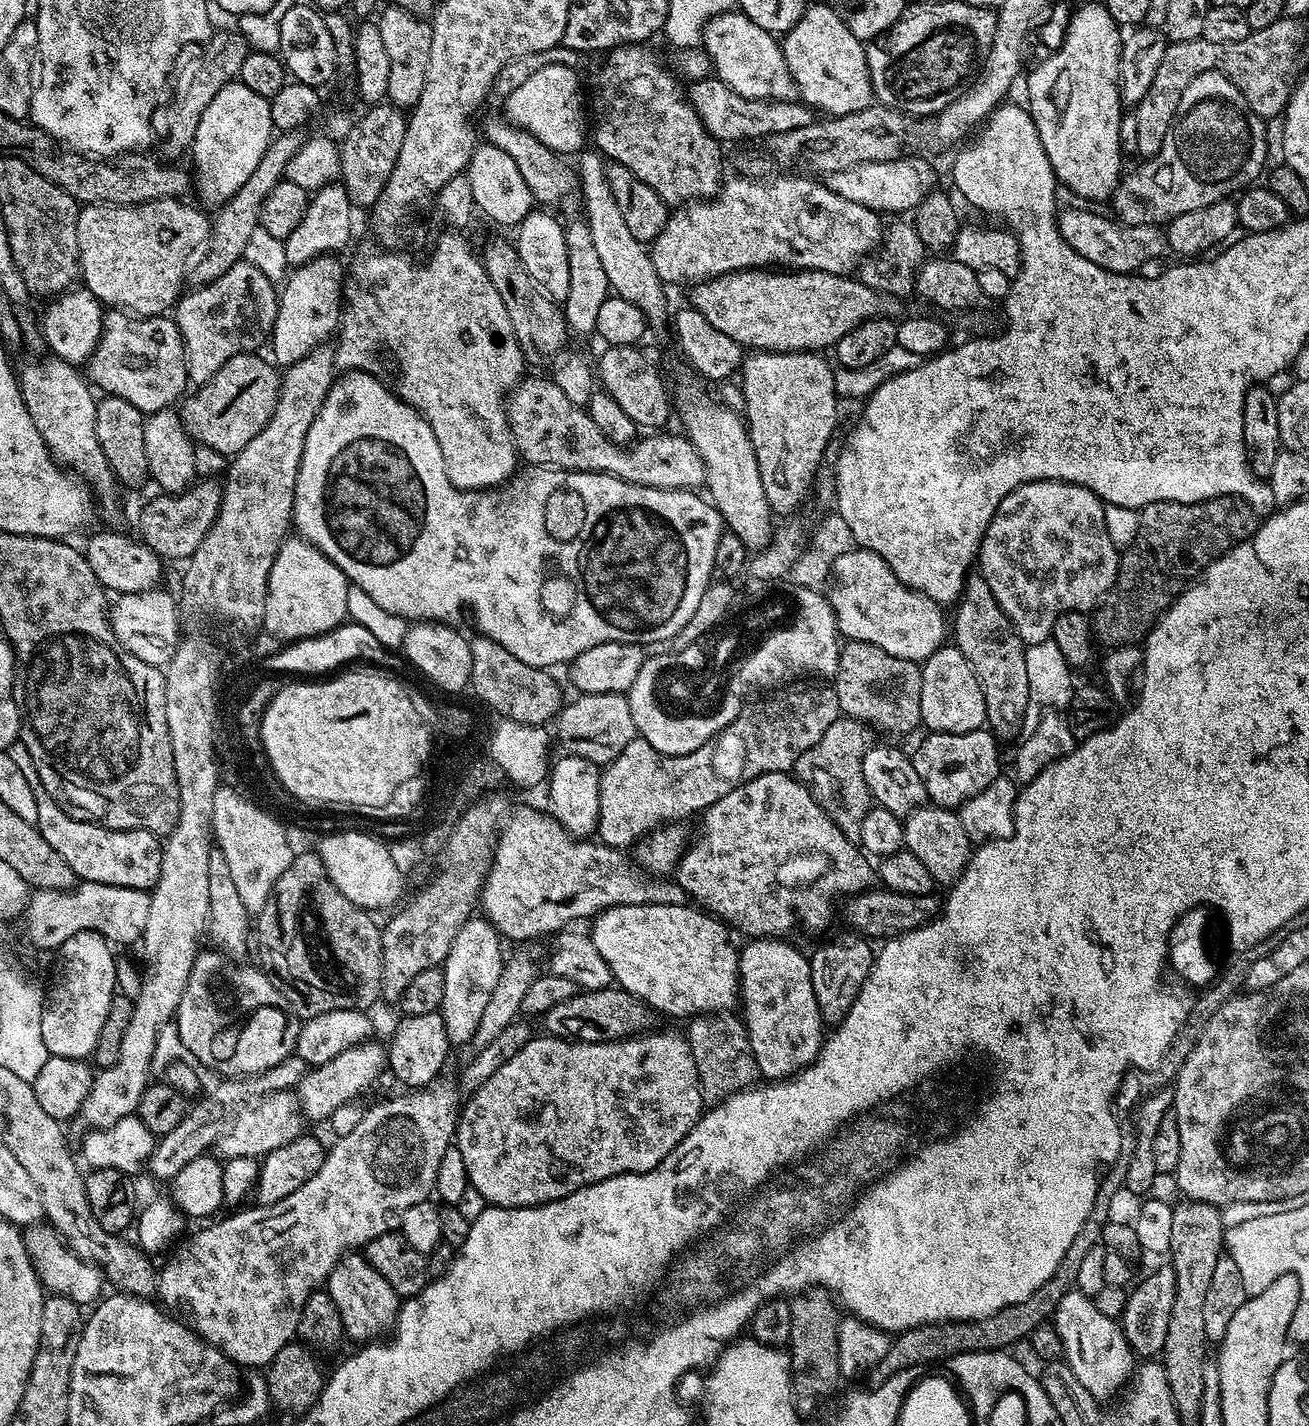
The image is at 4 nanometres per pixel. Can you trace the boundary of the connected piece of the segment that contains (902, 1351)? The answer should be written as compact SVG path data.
M1121 1143L1120 1156L1100 1177L1100 1189L1096 1195L1094 1206L1090 1210L1090 1218L1086 1218L1086 1222L1082 1222L1082 1230L1078 1230L1078 1238L1074 1238L1074 1242L1070 1242L1070 1250L1066 1250L1062 1262L1058 1262L1058 1270L1054 1270L1054 1274L1050 1274L1048 1280L1041 1280L1038 1290L1034 1290L1034 1294L1030 1294L1030 1298L1026 1298L1026 1302L1006 1306L1002 1310L998 1310L998 1314L985 1320L961 1320L907 1328L893 1339L892 1345L886 1351L886 1356L871 1367L870 1375L873 1376L873 1381L889 1380L894 1373L906 1370L910 1366L918 1366L919 1364L935 1366L948 1360L951 1356L957 1356L963 1352L998 1352L1011 1349L1013 1347L1011 1344L1016 1344L1019 1340L1020 1343L1027 1341L1028 1335L1035 1328L1051 1321L1058 1302L1068 1292L1073 1291L1082 1258L1085 1254L1090 1254L1090 1250L1100 1244L1103 1226L1110 1220L1108 1211L1112 1208L1112 1199L1124 1188L1126 1166L1131 1154L1132 1144Z

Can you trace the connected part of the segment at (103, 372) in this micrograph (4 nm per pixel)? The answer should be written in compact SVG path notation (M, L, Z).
M120 310L105 311L100 341L92 351L91 360L87 361L86 372L91 383L97 389L101 388L101 393L126 398L126 402L130 402L130 406L138 406L138 410L145 414L173 407L177 403L175 400L179 401L190 388L184 339L178 330L175 319L168 314L139 317L135 314L125 314Z

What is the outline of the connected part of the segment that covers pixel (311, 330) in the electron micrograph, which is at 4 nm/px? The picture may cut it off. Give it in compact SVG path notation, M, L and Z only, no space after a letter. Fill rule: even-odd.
M333 255L319 256L308 263L297 265L287 277L284 286L279 293L280 304L276 315L275 326L272 328L270 345L272 344L271 355L275 363L280 366L287 366L306 357L315 348L321 347L331 333L332 335L339 327L340 314L343 303L343 284L346 275L344 266L337 261Z

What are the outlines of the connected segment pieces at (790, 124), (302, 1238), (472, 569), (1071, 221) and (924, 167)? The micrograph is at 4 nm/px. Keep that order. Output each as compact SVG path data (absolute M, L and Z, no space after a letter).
M715 78L695 81L687 89L686 95L692 109L698 114L702 126L718 141L727 140L760 140L778 134L786 134L786 130L802 130L802 126L814 123L813 109L799 99L795 100L759 100L746 98L730 86L726 86Z
M437 1078L427 1088L408 1090L403 1093L405 1096L384 1100L381 1104L374 1105L372 1109L369 1107L358 1126L347 1136L337 1139L333 1148L327 1149L321 1169L289 1197L284 1197L280 1202L274 1202L273 1205L253 1206L254 1208L248 1208L245 1212L236 1212L233 1216L226 1217L221 1224L212 1224L209 1228L194 1233L184 1245L181 1243L168 1256L173 1255L165 1262L164 1269L162 1267L159 1269L156 1281L156 1292L161 1300L159 1303L168 1310L177 1308L180 1312L188 1312L189 1318L192 1319L190 1321L191 1327L196 1335L205 1340L207 1344L213 1344L222 1354L229 1356L232 1363L241 1369L256 1368L252 1370L260 1370L271 1364L274 1354L278 1354L278 1350L282 1350L282 1346L293 1343L297 1339L300 1331L300 1315L302 1314L302 1306L306 1306L306 1298L310 1298L310 1294L317 1291L327 1281L328 1275L332 1273L336 1263L347 1256L349 1252L363 1249L364 1245L370 1243L374 1238L378 1238L378 1234L397 1231L400 1227L402 1214L406 1214L406 1210L410 1210L410 1206L427 1200L433 1195L438 1166L442 1162L442 1154L446 1154L446 1150L453 1147L456 1121L462 1107L462 1092L457 1081L444 1079Z
M345 371L333 383L332 388L326 394L326 398L320 407L320 412L314 418L314 422L306 434L306 446L304 447L302 462L298 470L298 478L296 479L296 493L294 494L291 523L294 525L295 531L296 528L300 531L297 533L303 539L313 544L323 556L330 558L330 562L334 562L334 566L338 566L338 570L342 570L345 581L351 582L357 588L366 590L366 594L370 594L370 598L374 598L374 602L378 602L378 606L382 606L382 610L386 610L390 614L398 614L403 620L409 622L437 622L436 620L452 620L463 608L472 608L472 616L476 619L475 631L479 635L489 636L491 640L498 642L498 646L510 650L510 654L514 654L514 658L522 658L522 662L526 662L526 666L552 670L555 669L555 664L567 665L575 656L582 654L582 650L590 650L590 646L598 646L602 642L630 642L631 644L649 646L648 644L656 644L659 640L671 641L678 634L678 630L682 630L682 626L686 626L686 622L690 622L690 614L694 614L694 610L698 610L698 602L702 599L702 594L708 589L708 585L713 579L714 550L718 546L718 538L722 531L720 512L703 495L701 496L695 491L683 488L638 486L605 472L571 472L570 470L562 470L561 468L551 466L524 466L513 475L507 484L495 490L463 493L448 480L446 466L442 458L442 450L438 450L438 438L434 438L434 430L430 430L430 422L426 422L426 418L422 418L422 414L418 410L414 410L404 400L401 400L377 376L372 376L369 372Z
M1068 208L1059 213L1060 234L1082 258L1090 258L1094 266L1111 272L1136 274L1143 264L1159 258L1168 248L1168 238L1163 227L1155 224L1121 224L1115 219L1107 220L1096 212L1087 212L1084 208Z
M879 160L862 162L841 172L827 173L826 183L834 194L842 194L850 202L858 202L877 214L884 212L911 213L937 187L936 172L924 160Z

